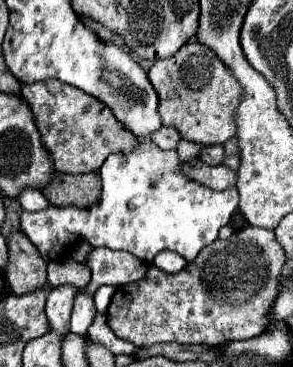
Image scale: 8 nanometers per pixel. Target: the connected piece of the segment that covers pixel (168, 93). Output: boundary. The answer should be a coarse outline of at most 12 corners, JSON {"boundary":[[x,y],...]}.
{"boundary":[[199,40],[157,60],[149,80],[183,140],[237,134],[243,88]]}

